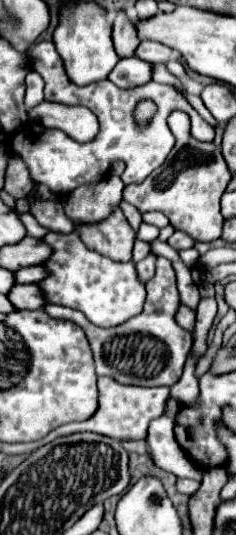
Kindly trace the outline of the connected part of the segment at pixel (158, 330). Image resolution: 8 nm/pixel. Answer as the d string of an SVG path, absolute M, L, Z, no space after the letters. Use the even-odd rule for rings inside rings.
M158 258L156 274L152 280L146 282L146 290L148 290L148 298L144 310L138 316L114 328L98 328L90 324L82 312L58 304L46 304L44 310L52 318L72 320L76 326L84 330L92 348L98 376L110 376L116 382L130 384L130 386L172 386L182 376L184 362L192 348L192 334L180 328L174 320L180 302L176 290L176 274L172 264L166 258Z

